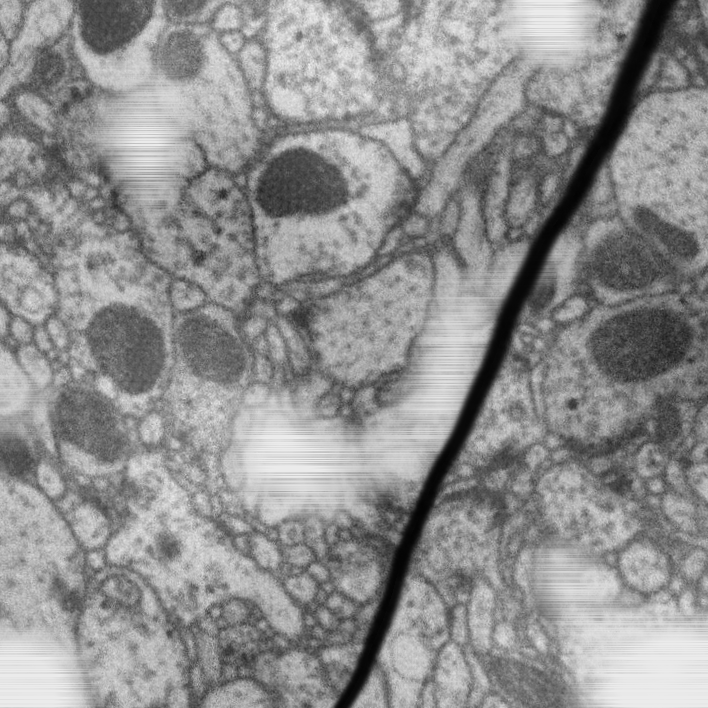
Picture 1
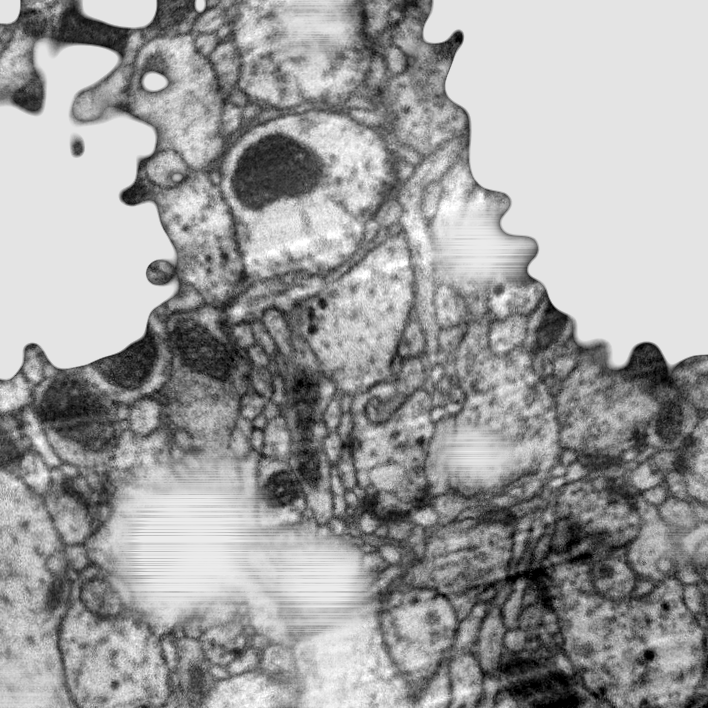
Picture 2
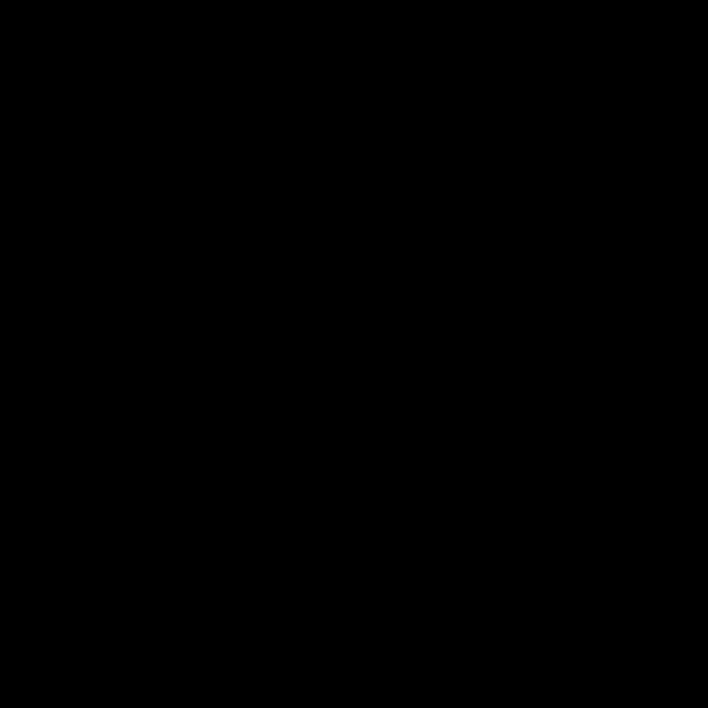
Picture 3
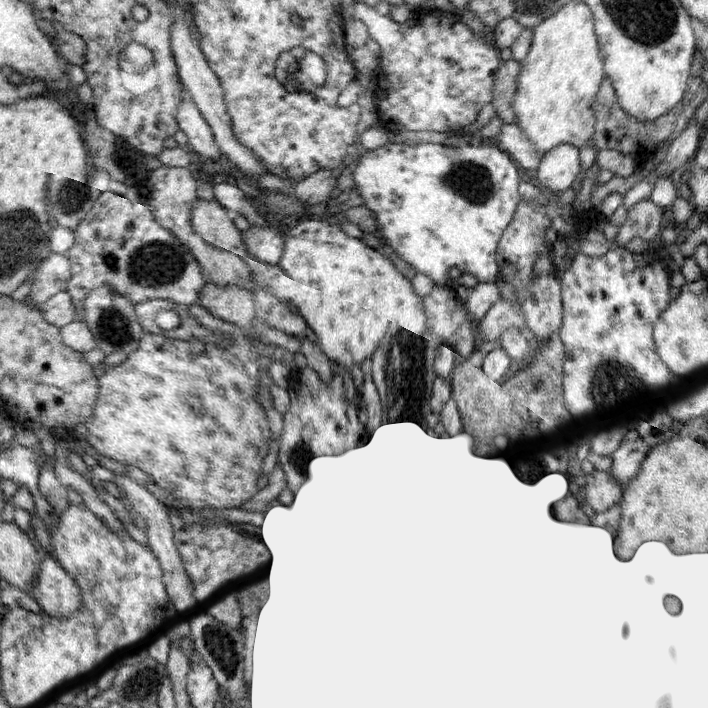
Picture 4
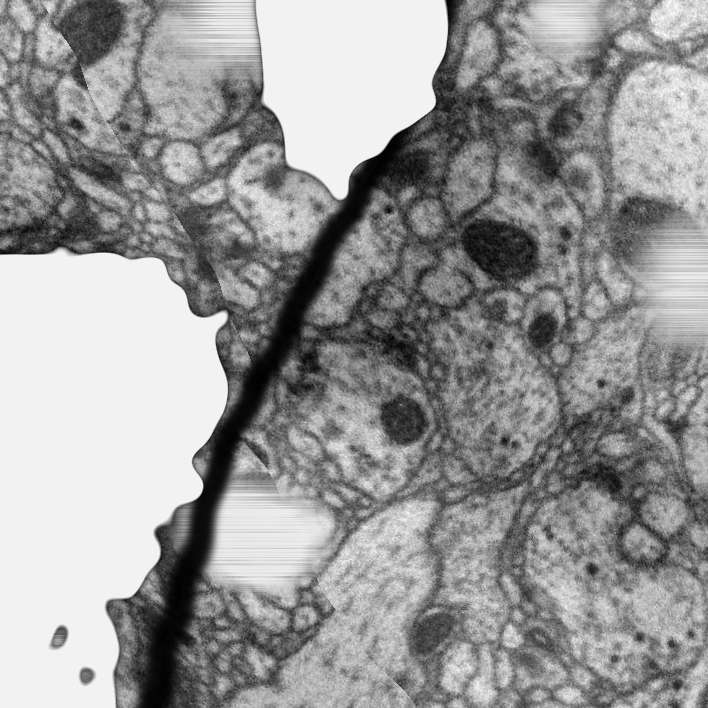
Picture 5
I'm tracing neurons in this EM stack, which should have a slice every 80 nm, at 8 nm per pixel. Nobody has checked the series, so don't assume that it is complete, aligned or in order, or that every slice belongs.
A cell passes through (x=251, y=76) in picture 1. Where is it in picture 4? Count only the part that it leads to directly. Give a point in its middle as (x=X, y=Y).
(x=507, y=72)

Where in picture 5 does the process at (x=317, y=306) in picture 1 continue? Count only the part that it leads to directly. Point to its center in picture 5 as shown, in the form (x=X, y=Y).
(x=356, y=241)

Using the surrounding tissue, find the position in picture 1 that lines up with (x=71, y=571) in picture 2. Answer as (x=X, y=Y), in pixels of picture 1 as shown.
(x=88, y=571)

